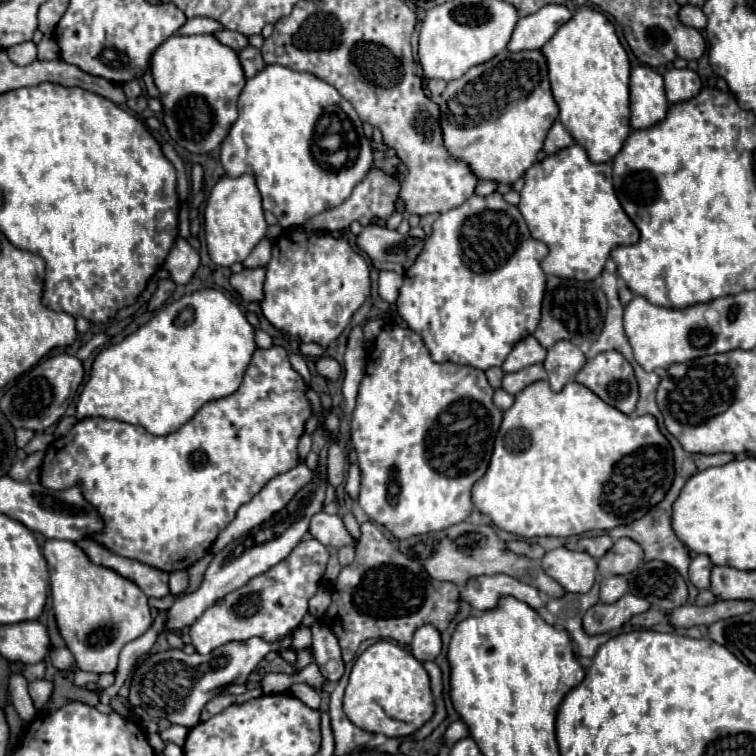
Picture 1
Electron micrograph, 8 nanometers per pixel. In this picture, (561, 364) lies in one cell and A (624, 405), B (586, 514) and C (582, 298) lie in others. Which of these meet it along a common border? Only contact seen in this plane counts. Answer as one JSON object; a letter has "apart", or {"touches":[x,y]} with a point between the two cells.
{"A":{"touches":[580,370]},"B":{"touches":[561,389]},"C":{"touches":[567,340]}}

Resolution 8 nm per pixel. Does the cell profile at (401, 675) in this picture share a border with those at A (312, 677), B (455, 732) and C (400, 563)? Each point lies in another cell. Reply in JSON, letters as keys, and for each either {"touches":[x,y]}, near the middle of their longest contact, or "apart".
{"A":"apart","B":"apart","C":{"touches":[394,642]}}

